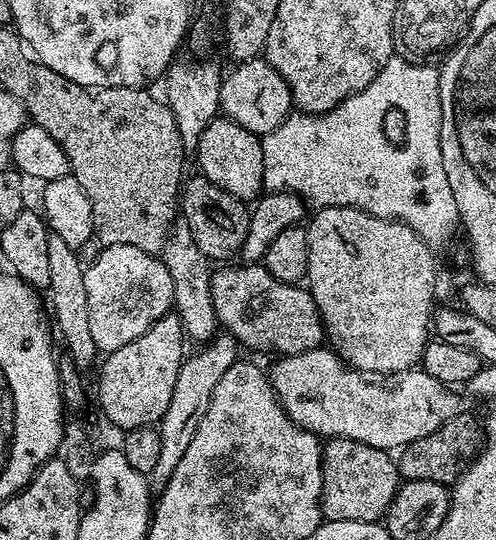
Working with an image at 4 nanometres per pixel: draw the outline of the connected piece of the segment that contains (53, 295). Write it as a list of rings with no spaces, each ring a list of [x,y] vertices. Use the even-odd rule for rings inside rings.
[[[50,234],[48,237],[48,307],[52,319],[58,322],[58,331],[62,334],[65,354],[74,366],[85,369],[100,352],[88,326],[88,292],[84,286],[84,263],[78,260],[79,252],[65,244],[60,237]],[[54,310],[54,315],[53,311]]]

